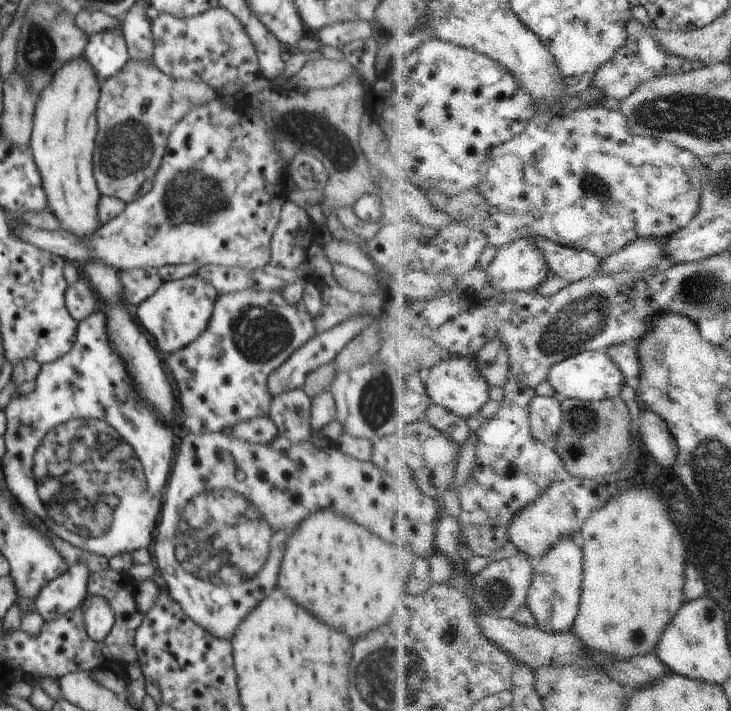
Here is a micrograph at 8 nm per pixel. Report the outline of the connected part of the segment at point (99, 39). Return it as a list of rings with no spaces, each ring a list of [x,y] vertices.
[[[120,20],[120,27],[92,33],[85,46],[84,58],[94,67],[100,83],[108,77],[118,74],[119,70],[128,62],[129,52],[121,24],[122,20]]]

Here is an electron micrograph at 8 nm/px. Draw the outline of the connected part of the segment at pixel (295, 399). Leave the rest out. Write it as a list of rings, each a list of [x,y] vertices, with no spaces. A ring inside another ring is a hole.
[[[302,388],[274,396],[269,417],[283,441],[299,443],[309,439],[311,427],[311,398]]]

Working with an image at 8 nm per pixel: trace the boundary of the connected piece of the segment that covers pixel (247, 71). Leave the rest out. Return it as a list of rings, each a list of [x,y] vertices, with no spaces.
[[[222,6],[208,9],[193,17],[175,17],[154,13],[151,22],[154,64],[166,75],[197,80],[220,80],[218,84],[240,84],[253,81],[262,73],[259,58],[245,26]]]

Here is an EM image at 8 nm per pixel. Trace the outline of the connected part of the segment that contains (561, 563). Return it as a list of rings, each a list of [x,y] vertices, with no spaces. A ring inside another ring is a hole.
[[[564,537],[536,567],[527,605],[534,611],[537,625],[554,634],[574,630],[585,589],[585,549],[580,548],[572,537]]]

